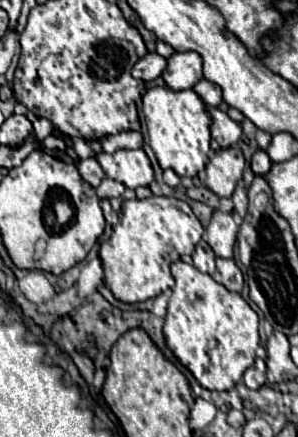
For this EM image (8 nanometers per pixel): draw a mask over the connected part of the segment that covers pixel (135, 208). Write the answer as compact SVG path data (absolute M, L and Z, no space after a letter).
M126 199L120 211L120 227L100 245L106 287L124 303L158 297L166 289L174 287L170 263L180 259L180 254L181 257L191 255L204 232L196 215L184 213L182 207L160 207L152 199Z

